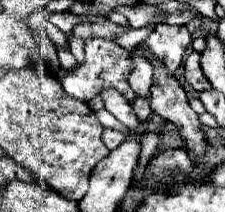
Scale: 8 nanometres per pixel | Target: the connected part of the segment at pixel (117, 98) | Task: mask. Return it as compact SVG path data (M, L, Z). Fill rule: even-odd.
M102 90L100 96L104 100L104 108L110 114L114 114L124 126L128 126L128 128L136 128L138 126L138 120L134 116L128 100L120 92L116 92L116 90Z

